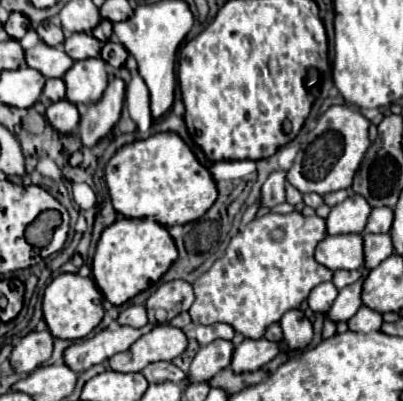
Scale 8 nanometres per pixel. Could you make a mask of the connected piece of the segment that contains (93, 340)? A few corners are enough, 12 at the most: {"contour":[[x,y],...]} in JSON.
{"contour":[[115,326],[65,350],[75,372],[107,362],[152,330]]}

